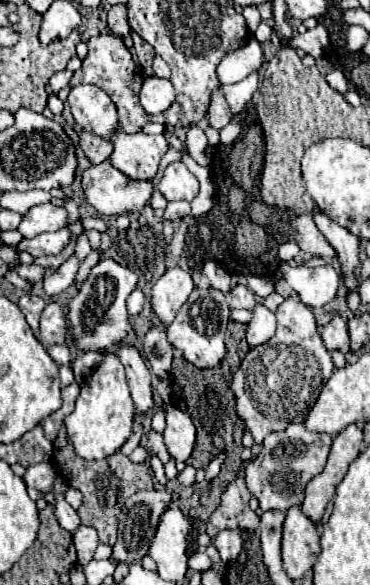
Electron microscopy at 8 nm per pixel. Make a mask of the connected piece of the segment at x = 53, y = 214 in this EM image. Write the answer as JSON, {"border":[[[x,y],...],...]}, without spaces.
{"border":[[[39,204],[27,210],[17,230],[23,234],[23,238],[35,238],[37,234],[43,234],[43,232],[61,230],[67,224],[69,224],[69,214],[63,206]]]}

